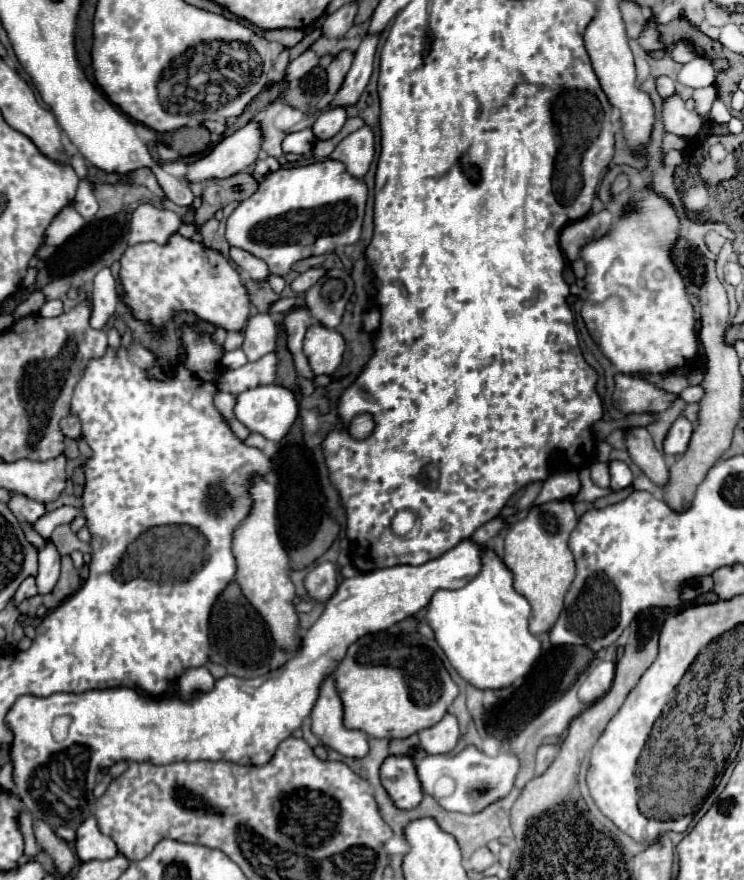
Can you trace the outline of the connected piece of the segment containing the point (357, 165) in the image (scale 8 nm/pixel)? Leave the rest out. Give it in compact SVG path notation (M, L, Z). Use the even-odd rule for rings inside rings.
M368 125L342 139L336 145L336 149L328 155L328 159L344 163L346 171L356 179L362 179L366 175L372 157L374 157L374 135Z

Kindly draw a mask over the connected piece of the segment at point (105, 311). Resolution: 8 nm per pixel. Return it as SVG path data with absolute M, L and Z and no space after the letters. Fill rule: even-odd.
M102 269L94 279L94 311L90 317L90 325L94 329L106 329L108 317L116 309L116 283L110 269Z

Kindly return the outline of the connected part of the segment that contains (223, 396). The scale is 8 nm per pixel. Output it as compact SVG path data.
M220 391L220 393L216 395L214 403L216 403L218 411L220 411L226 419L234 419L234 415L232 415L232 407L236 405L236 395L232 395L232 393L222 393L222 391Z

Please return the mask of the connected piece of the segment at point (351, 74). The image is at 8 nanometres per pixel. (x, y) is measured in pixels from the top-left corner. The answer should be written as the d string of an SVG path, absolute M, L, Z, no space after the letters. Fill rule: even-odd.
M368 33L362 39L362 43L360 43L360 47L358 47L358 51L354 55L352 67L350 67L346 79L344 79L344 85L336 93L334 101L328 107L332 107L332 105L348 107L348 105L358 101L360 93L366 89L368 79L372 75L372 61L374 61L374 51L376 51L378 39L380 39L380 35L376 35L376 33Z

